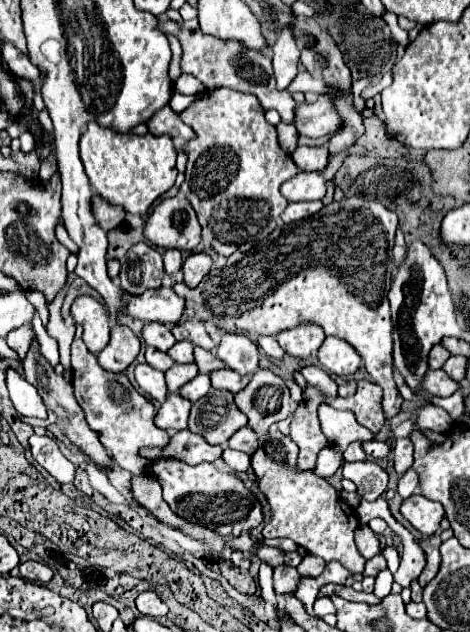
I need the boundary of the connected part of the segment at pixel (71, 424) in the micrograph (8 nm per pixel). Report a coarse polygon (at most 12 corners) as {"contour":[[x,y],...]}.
{"contour":[[37,336],[25,380],[59,416],[67,438],[101,468],[113,460],[87,426],[73,386],[41,356]]}

